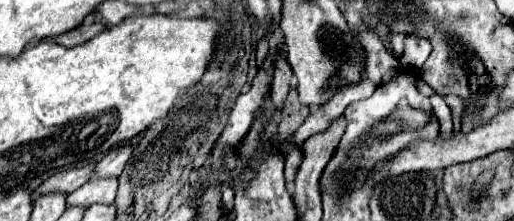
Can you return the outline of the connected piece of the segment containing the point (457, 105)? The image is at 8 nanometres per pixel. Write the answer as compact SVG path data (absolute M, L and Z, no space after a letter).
M445 95L443 98L452 110L453 131L457 133L461 130L461 116L464 110L463 101L454 95Z

